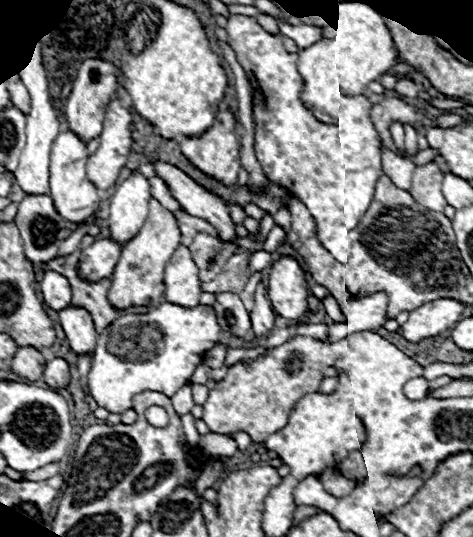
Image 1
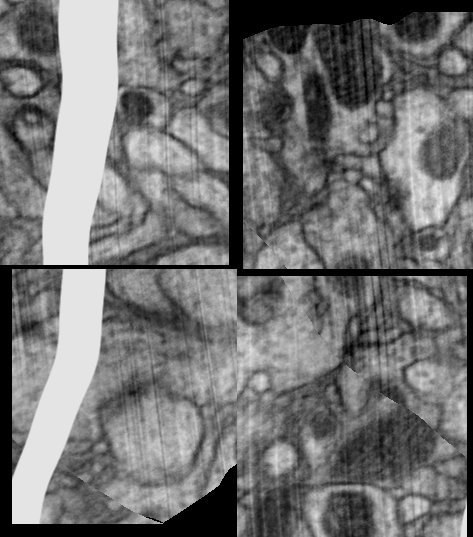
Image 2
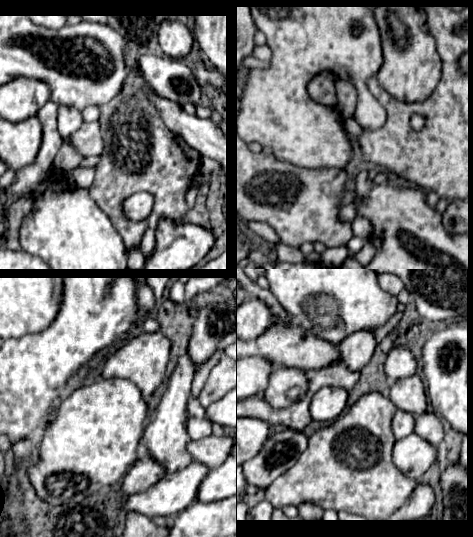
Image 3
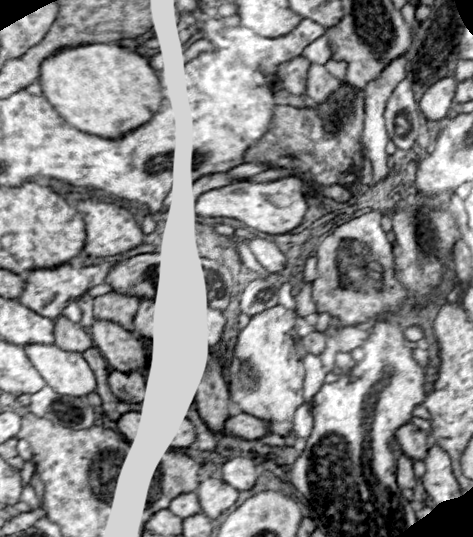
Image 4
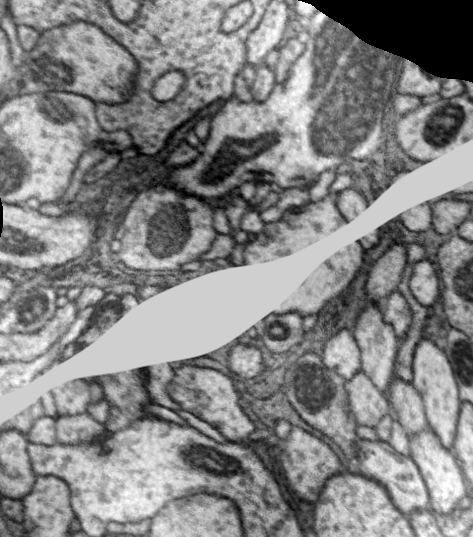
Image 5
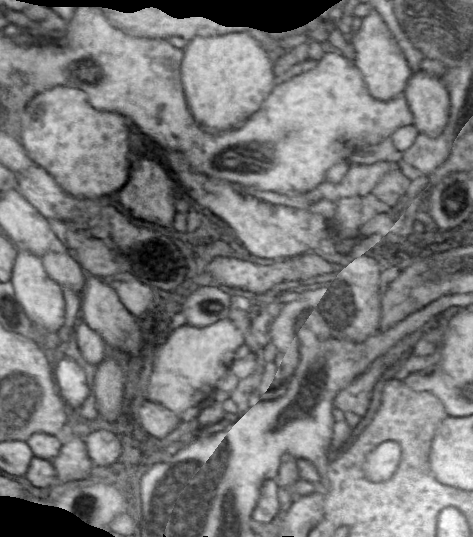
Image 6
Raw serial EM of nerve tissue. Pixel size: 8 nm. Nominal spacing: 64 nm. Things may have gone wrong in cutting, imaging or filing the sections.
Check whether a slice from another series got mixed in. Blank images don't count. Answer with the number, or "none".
none

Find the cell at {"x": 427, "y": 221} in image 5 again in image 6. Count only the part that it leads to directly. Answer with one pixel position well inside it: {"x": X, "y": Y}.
{"x": 103, "y": 449}

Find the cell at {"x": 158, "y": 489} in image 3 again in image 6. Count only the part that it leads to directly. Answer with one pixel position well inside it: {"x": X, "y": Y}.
{"x": 24, "y": 228}

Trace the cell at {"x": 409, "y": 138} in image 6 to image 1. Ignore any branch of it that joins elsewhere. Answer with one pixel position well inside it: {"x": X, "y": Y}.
{"x": 457, "y": 193}

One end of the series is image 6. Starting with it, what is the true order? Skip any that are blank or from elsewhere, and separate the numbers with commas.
6, 5, 4, 3, 2, 1

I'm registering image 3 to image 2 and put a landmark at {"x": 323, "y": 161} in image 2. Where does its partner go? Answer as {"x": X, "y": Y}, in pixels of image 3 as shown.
{"x": 386, "y": 229}

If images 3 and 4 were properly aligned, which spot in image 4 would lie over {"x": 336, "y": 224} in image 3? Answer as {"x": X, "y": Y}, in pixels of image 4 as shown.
{"x": 350, "y": 336}

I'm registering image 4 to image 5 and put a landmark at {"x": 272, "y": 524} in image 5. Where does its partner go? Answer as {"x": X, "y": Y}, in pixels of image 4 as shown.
{"x": 79, "y": 164}

